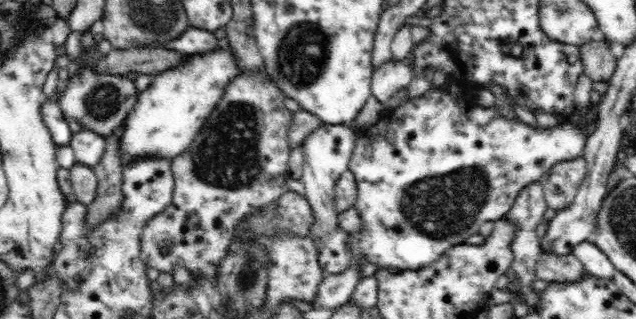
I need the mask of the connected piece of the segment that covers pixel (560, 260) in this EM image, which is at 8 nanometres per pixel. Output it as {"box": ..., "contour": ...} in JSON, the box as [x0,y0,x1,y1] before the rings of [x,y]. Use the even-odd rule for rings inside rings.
{"box":[535,251,589,282],"contour":[[[542,251],[539,255],[535,274],[537,279],[547,282],[573,282],[589,275],[572,252],[568,255],[557,255],[551,251]]]}

